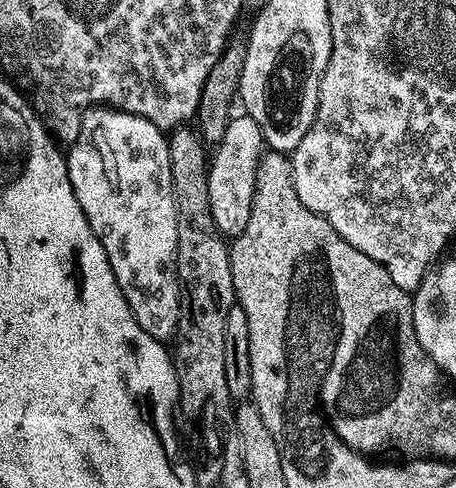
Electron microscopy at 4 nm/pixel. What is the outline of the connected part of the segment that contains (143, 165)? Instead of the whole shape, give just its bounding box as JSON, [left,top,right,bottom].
[66,107,180,342]

